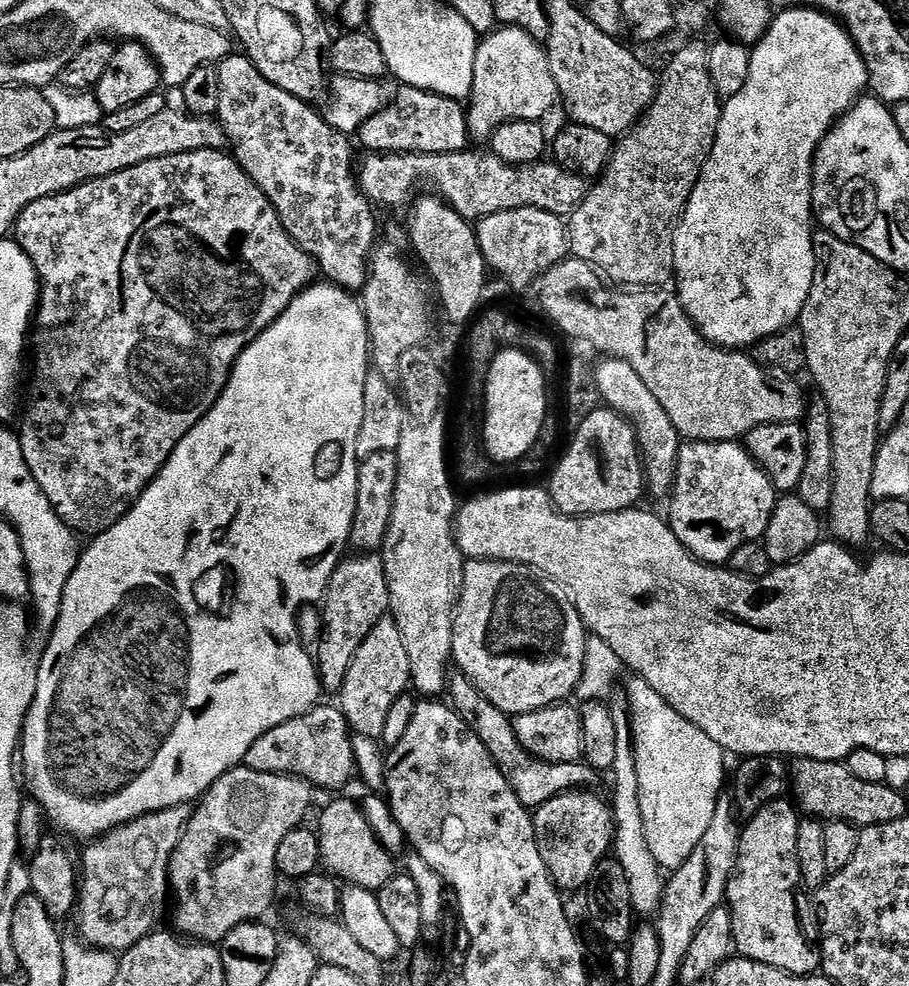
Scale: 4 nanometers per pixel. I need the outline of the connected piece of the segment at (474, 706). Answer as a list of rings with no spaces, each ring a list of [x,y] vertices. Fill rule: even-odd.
[[[456,670],[449,675],[446,696],[450,701],[450,707],[468,723],[474,730],[474,734],[478,734],[478,738],[482,738],[482,746],[486,746],[486,750],[490,750],[490,758],[494,758],[494,762],[498,766],[498,770],[502,770],[506,782],[510,782],[510,790],[514,790],[514,794],[518,794],[520,801],[529,810],[540,808],[542,802],[550,802],[550,798],[563,792],[588,790],[595,785],[592,783],[598,779],[598,773],[587,762],[555,764],[533,758],[518,742],[518,734],[514,734],[512,717],[508,713],[498,710],[498,706],[494,706],[494,702],[486,699],[478,690],[478,686],[474,686],[471,678],[465,676],[463,672]]]

